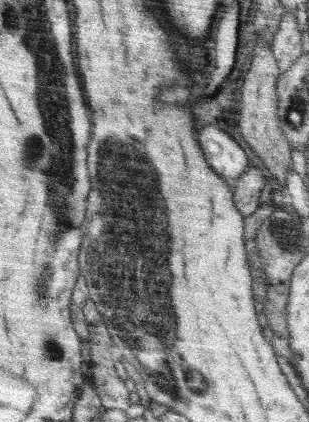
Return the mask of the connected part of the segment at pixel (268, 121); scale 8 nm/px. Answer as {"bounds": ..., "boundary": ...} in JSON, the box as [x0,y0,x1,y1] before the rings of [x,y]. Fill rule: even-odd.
{"bounds":[242,40,293,189],"boundary":[[[258,40],[255,46],[255,59],[253,67],[246,72],[246,86],[243,89],[243,110],[242,110],[242,126],[243,139],[249,145],[251,151],[261,158],[263,165],[267,167],[267,171],[271,173],[271,177],[278,188],[286,189],[285,185],[288,181],[289,167],[293,167],[291,163],[291,149],[289,142],[279,129],[278,113],[277,113],[277,81],[281,77],[280,65],[277,65],[277,58],[270,49],[271,43],[264,43],[264,40]]]}

